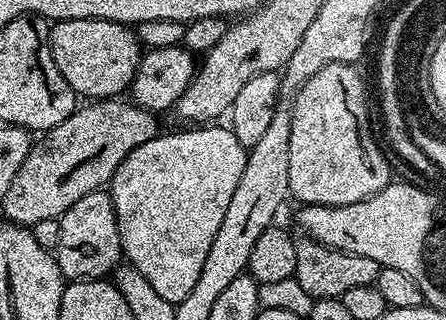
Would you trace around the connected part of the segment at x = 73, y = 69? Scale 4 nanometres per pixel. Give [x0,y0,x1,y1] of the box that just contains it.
[50,17,144,99]

